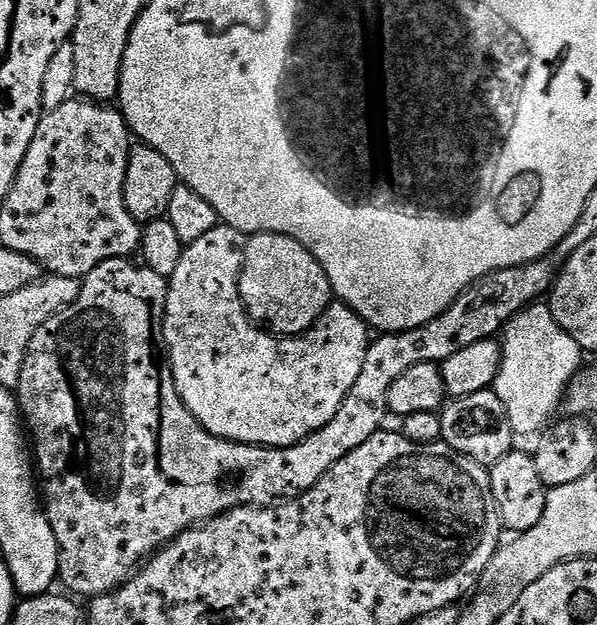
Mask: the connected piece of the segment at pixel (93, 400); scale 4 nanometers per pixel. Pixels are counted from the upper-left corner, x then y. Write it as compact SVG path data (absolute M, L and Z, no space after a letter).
M125 257L108 259L86 276L82 281L82 290L78 298L67 309L62 309L55 317L48 319L48 323L44 323L44 327L40 327L40 331L36 331L36 335L32 335L32 343L26 352L24 367L20 371L20 383L16 390L18 408L24 418L25 428L32 438L32 449L36 454L36 469L40 474L40 489L44 494L46 517L52 523L52 535L56 535L60 581L61 584L64 583L71 589L71 591L69 590L71 594L79 593L79 595L74 595L79 598L86 597L85 599L93 599L105 593L111 593L114 589L119 589L123 583L130 580L135 570L147 558L194 525L210 521L213 517L218 517L229 509L239 509L245 505L272 505L283 499L296 499L304 491L316 487L316 483L320 483L320 479L324 479L324 475L328 475L328 471L332 471L332 467L336 467L336 463L340 463L340 459L344 459L344 455L356 451L356 447L360 447L360 443L368 443L368 439L372 439L372 435L382 432L381 423L388 410L388 391L392 391L392 383L396 383L396 379L400 379L400 375L404 375L404 371L408 371L408 367L416 367L416 363L428 363L429 361L441 363L452 359L452 355L456 355L456 351L464 351L464 347L468 347L472 343L497 338L517 313L527 309L529 305L535 304L539 299L545 298L554 288L556 280L556 265L554 269L550 259L529 261L526 265L513 265L507 269L498 269L495 273L487 273L481 281L474 282L443 313L436 315L436 319L403 333L382 333L375 336L370 342L368 355L364 355L364 367L360 367L360 375L357 377L356 383L352 383L352 391L348 391L344 403L340 403L340 411L336 411L336 415L332 415L328 424L320 427L320 431L308 435L300 443L289 445L283 449L270 449L267 445L242 445L239 441L225 441L223 437L213 437L188 411L188 407L176 391L168 354L164 348L166 343L164 315L166 314L167 278L156 275L156 271L147 269L145 264L133 265L134 263L133 260Z

